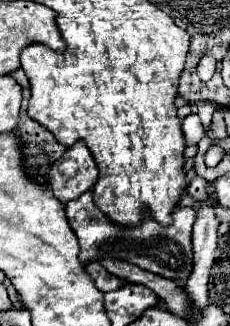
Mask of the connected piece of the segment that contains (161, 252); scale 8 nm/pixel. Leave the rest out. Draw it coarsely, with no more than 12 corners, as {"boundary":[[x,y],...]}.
{"boundary":[[92,191],[66,203],[80,261],[112,257],[166,279],[192,273],[196,211],[114,225]]}

